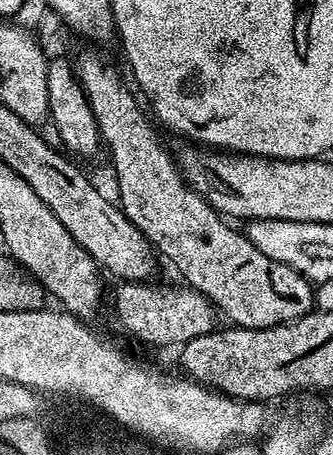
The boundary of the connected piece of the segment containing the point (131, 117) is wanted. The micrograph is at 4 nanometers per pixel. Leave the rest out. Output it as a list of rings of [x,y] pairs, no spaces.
[[[83,52],[74,57],[75,77],[81,82],[89,106],[93,106],[93,118],[97,118],[99,134],[105,148],[111,151],[111,164],[115,167],[115,184],[119,187],[117,203],[123,213],[145,234],[145,238],[156,249],[160,257],[171,260],[171,264],[184,276],[186,287],[200,292],[220,313],[228,316],[236,328],[268,328],[296,320],[312,311],[315,294],[312,281],[307,280],[293,266],[273,262],[265,258],[253,242],[242,231],[239,232],[199,193],[194,192],[179,172],[179,165],[165,149],[159,145],[156,125],[149,119],[148,113],[139,109],[135,101],[136,93],[127,89],[125,81],[111,64],[106,64],[95,52]]]

